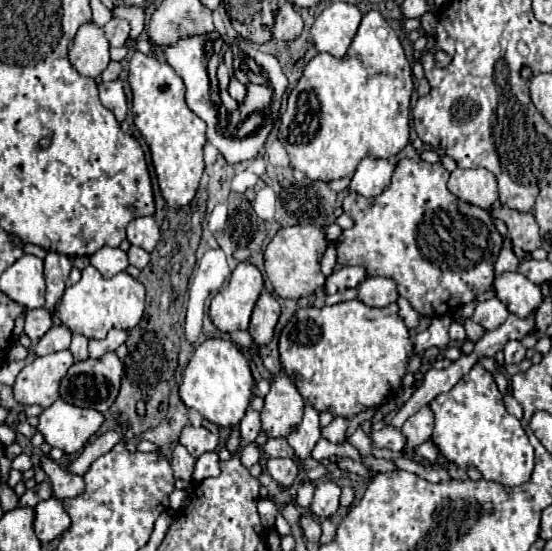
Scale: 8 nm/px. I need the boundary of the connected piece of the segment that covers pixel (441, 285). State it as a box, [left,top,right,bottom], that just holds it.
[336,156,502,316]

